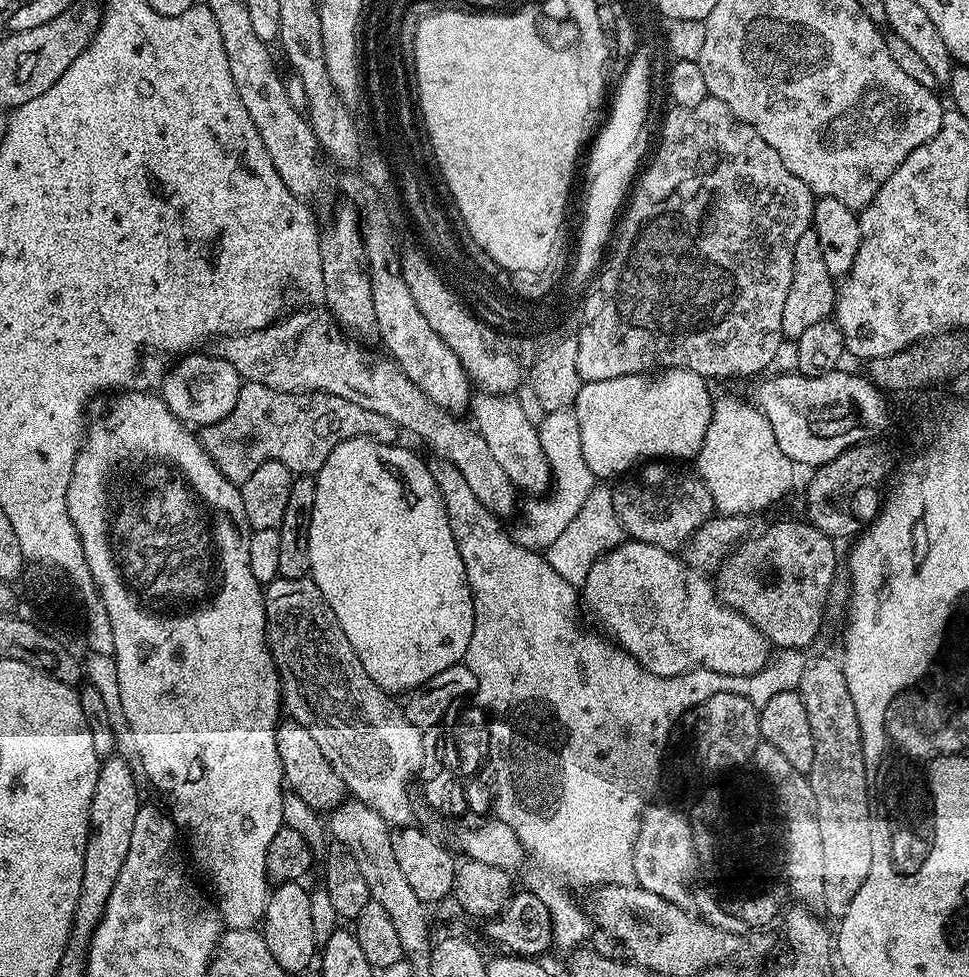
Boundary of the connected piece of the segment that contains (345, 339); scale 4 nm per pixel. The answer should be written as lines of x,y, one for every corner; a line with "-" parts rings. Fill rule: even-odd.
323,311
296,312
289,320
277,319
266,328
219,337
215,341
215,355
230,362
234,370
238,370
241,381
265,384
283,392
329,392
346,398
346,402
358,402
358,406
374,410
374,414
386,414
386,418
393,420
405,433
413,432
418,439
425,440
437,452
437,457
455,465
469,483
470,490
474,490
478,502
486,505
495,516
507,518
515,508
517,511
518,489
494,459
494,454
490,454
486,438
482,438
467,419
464,421
459,415
430,402
430,398
406,378
395,360
364,352
360,345
363,343
345,332
331,311

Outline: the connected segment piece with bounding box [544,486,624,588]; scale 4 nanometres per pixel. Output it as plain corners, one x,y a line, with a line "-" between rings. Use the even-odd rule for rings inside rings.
593,487
586,501
582,504
582,509
574,516
573,521
558,534
554,542
544,550
544,557
554,570
558,571
560,577
566,579
577,588
583,587
586,575
590,572
590,566
597,557
623,543
623,528
618,522
614,512
612,491
609,487

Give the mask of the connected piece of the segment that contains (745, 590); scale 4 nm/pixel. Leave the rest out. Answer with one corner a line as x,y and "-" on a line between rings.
780,520
757,536
749,535
724,559
714,576
714,587
720,601
735,612
741,612
767,638
769,645
780,650
811,649
811,644
820,632
824,607
828,604
832,579
836,576
837,545
829,536
822,534
822,530
800,520

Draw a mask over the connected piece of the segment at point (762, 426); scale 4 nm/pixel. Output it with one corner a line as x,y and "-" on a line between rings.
724,396
712,406
710,426
706,430
704,444
694,458
694,468
701,480
710,490
713,509
722,516
747,516
752,512
764,512
771,504
776,504
792,488
792,471
794,465
786,454
782,454
782,446
774,438
774,430
770,430
770,422
763,418
748,416
745,420
736,417
736,404
730,397

